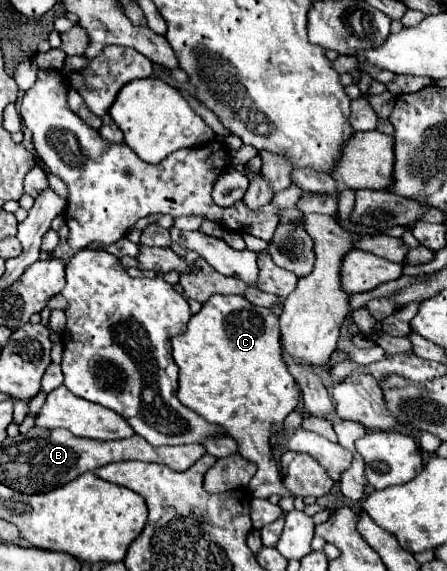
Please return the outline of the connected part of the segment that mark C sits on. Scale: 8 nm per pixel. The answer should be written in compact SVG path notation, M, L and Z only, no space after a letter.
M213 295L203 309L191 317L187 331L173 337L173 359L179 367L179 401L199 415L203 415L209 423L217 423L229 431L229 435L237 441L239 451L245 459L253 461L257 465L257 473L247 485L247 491L251 497L263 497L277 493L279 497L291 495L279 475L277 463L273 459L273 453L269 449L271 439L271 423L283 425L285 417L297 407L299 401L299 387L289 375L287 365L281 357L281 343L279 343L279 317L273 315L271 309L257 307L249 303L241 295Z

